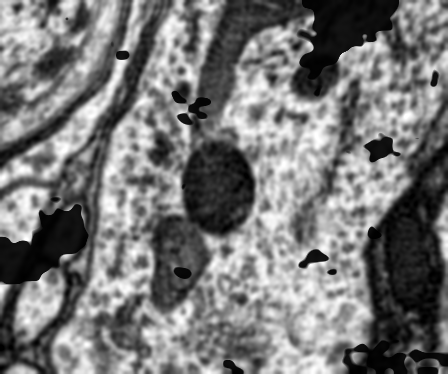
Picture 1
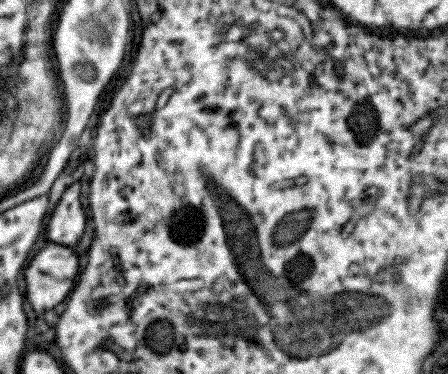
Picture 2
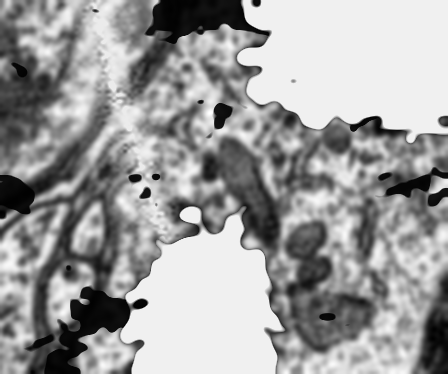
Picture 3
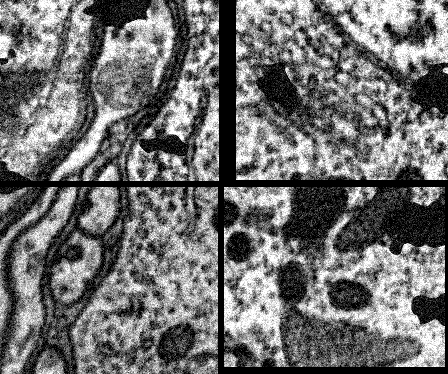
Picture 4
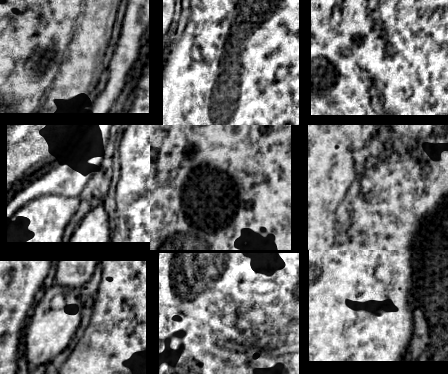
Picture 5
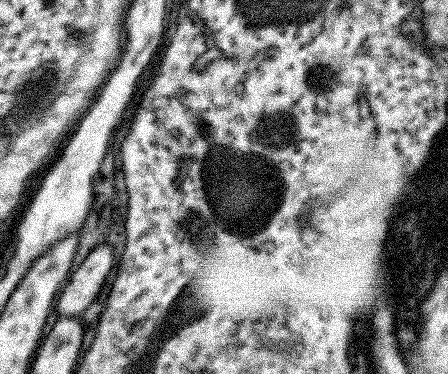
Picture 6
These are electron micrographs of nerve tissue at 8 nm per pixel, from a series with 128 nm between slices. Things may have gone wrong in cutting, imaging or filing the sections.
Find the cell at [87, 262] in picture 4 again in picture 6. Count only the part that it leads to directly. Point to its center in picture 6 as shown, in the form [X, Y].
[59, 352]

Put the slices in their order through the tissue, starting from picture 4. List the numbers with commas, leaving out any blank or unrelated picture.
4, 2, 3, 5, 1, 6

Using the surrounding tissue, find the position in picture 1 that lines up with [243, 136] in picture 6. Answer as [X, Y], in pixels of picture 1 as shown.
[228, 122]

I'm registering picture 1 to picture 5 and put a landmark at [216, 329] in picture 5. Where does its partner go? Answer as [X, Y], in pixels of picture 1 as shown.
[200, 326]

